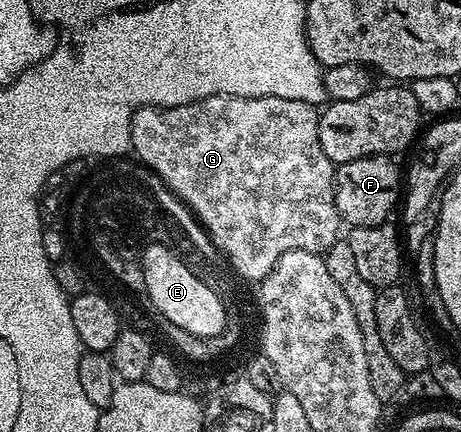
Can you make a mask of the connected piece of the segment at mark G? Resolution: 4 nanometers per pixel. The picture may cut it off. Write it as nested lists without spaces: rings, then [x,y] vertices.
[[[207,97],[169,109],[137,109],[132,116],[131,152],[194,212],[234,272],[247,283],[259,283],[288,251],[323,255],[341,236],[340,212],[334,203],[336,166],[318,143],[319,122],[317,106],[298,99]]]

